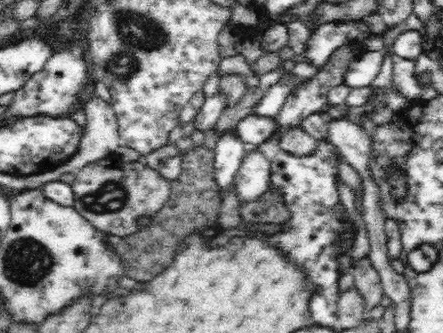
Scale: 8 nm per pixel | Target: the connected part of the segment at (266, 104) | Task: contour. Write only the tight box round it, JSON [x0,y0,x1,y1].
[251,72,298,118]

